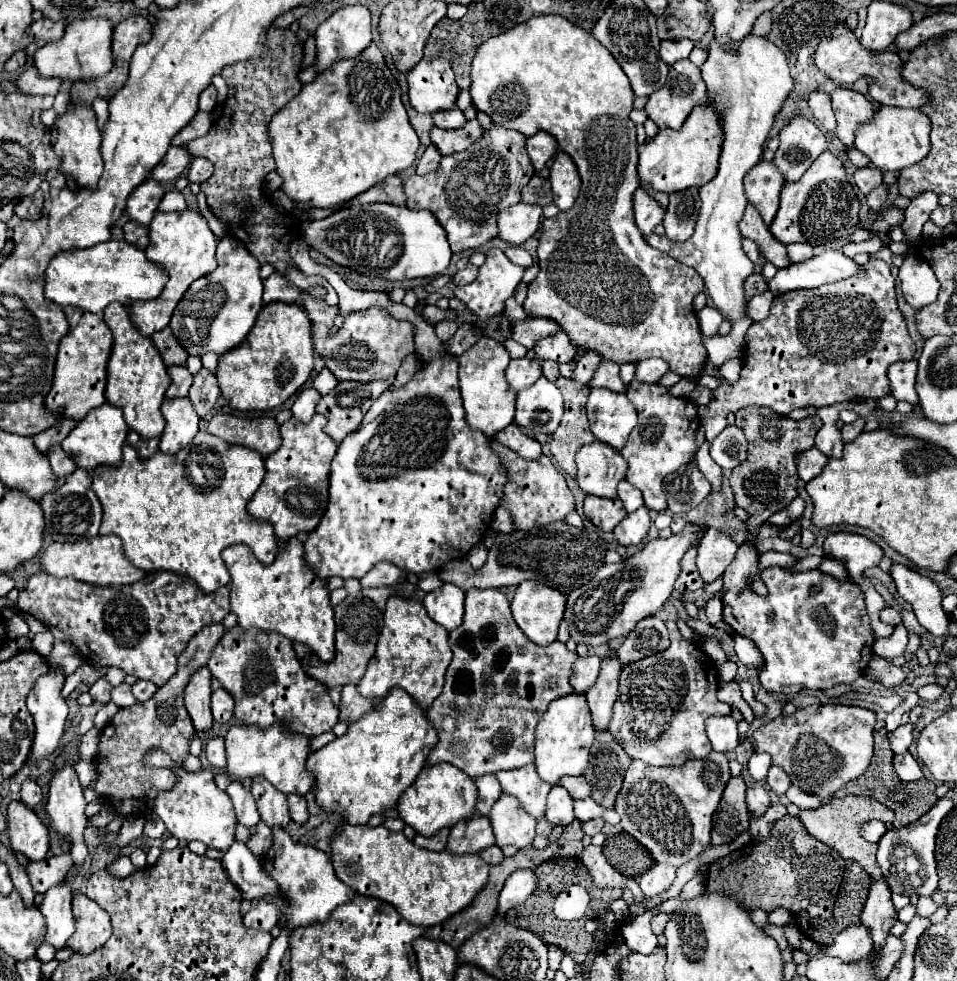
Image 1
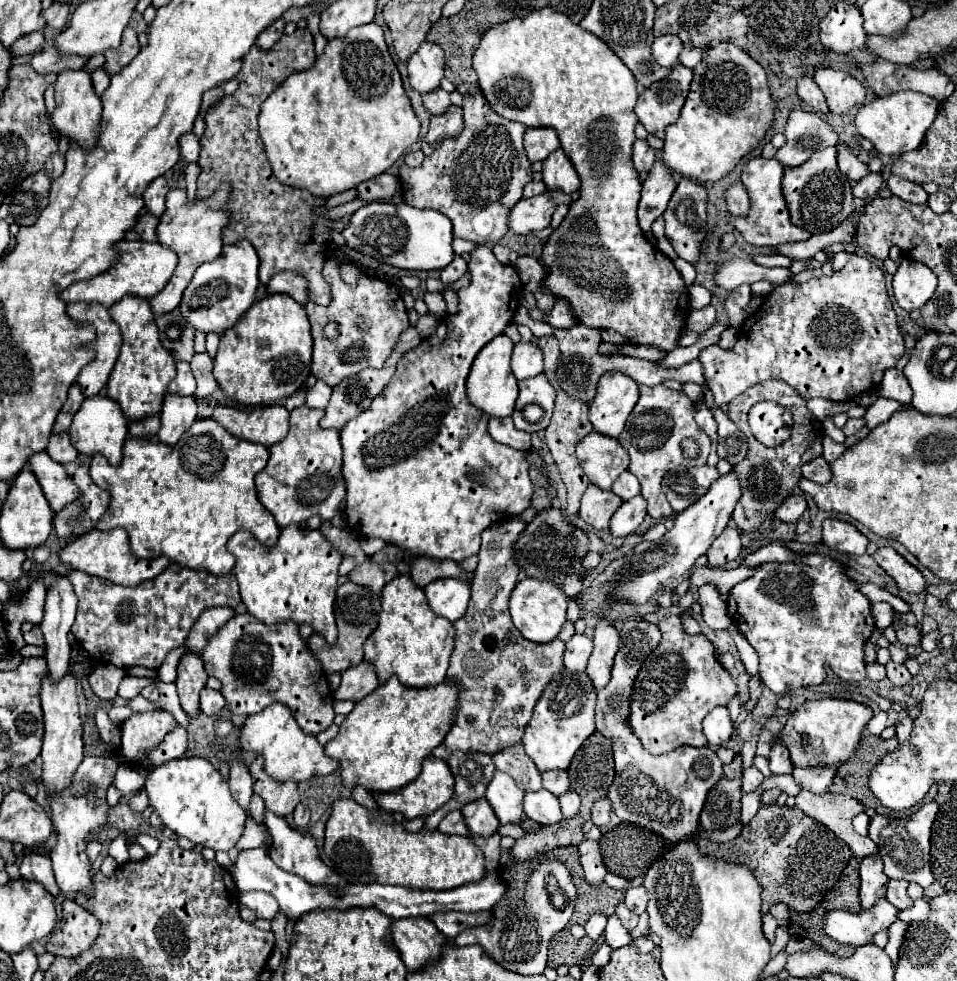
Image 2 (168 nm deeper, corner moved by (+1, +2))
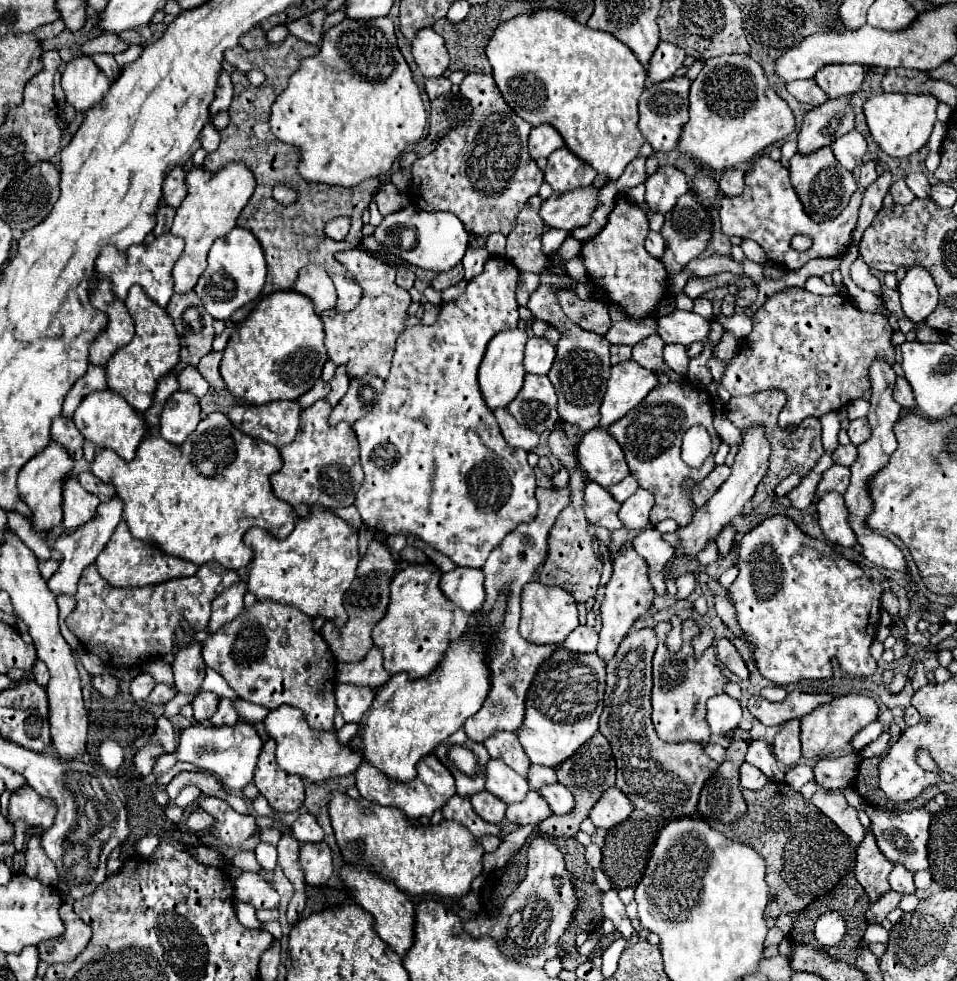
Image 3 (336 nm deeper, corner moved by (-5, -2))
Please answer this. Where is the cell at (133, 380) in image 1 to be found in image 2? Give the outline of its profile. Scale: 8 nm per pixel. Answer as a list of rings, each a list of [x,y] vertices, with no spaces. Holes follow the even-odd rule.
[[[133,295],[125,297],[117,301],[113,307],[109,307],[109,315],[121,327],[123,347],[107,381],[107,397],[121,405],[129,421],[155,417],[161,413],[163,395],[175,377],[175,361],[171,359],[169,351],[161,347],[149,301]]]

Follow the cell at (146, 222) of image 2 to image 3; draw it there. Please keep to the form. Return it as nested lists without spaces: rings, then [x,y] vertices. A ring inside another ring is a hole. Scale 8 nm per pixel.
[[[161,205],[159,211],[157,211],[157,225],[153,229],[153,235],[159,237],[165,231],[169,231],[171,229],[171,223],[173,223],[173,217],[175,217],[175,209],[169,207],[169,205]]]

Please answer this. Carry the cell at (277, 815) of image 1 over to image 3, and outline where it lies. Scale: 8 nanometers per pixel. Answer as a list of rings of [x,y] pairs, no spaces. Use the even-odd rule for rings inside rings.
[[[267,739],[267,743],[263,745],[253,783],[259,789],[259,793],[269,801],[269,807],[273,811],[291,813],[303,805],[305,799],[303,779],[299,775],[283,771],[277,765],[273,739]]]

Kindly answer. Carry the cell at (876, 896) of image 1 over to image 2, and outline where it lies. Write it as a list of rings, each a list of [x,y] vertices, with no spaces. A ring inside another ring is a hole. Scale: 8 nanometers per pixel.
[[[871,855],[869,859],[861,861],[859,875],[861,875],[861,889],[859,889],[861,905],[863,909],[871,909],[879,899],[885,897],[889,883],[889,879],[883,873],[881,859],[877,855]]]

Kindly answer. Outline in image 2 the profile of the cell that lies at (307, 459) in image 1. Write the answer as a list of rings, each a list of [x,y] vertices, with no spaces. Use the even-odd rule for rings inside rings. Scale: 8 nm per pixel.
[[[305,405],[293,409],[289,417],[289,435],[269,449],[269,463],[255,477],[257,497],[263,507],[271,511],[279,527],[309,521],[313,515],[319,515],[325,523],[341,511],[341,503],[345,499],[341,443],[337,431],[319,427],[323,415],[323,409],[309,409]]]

